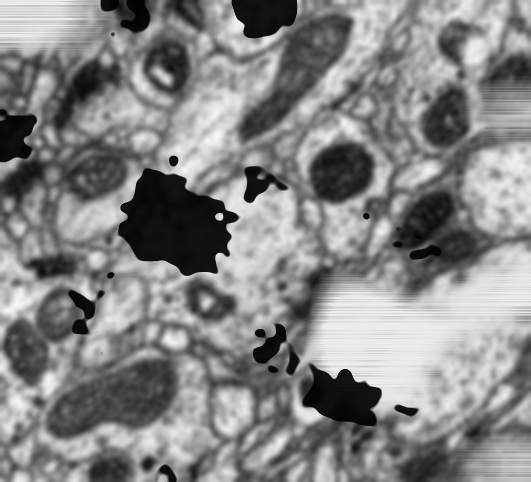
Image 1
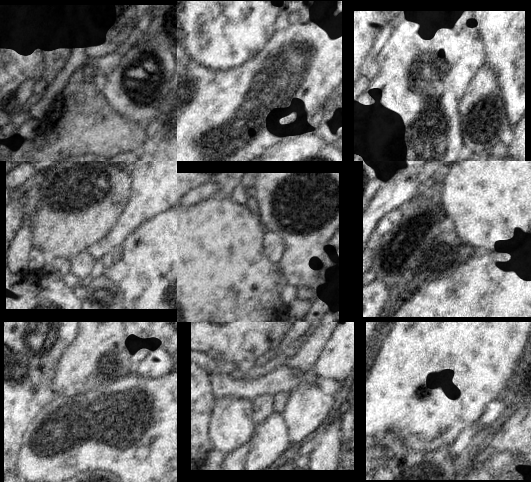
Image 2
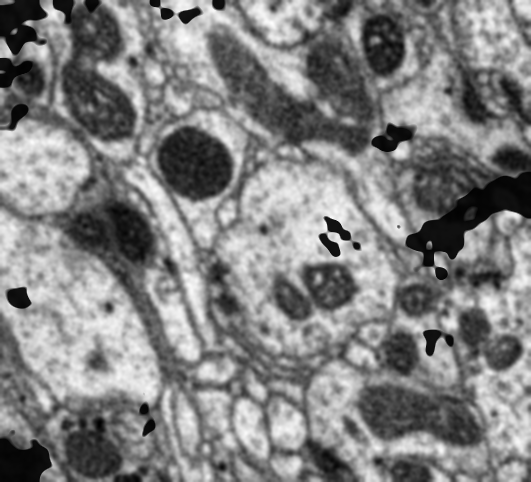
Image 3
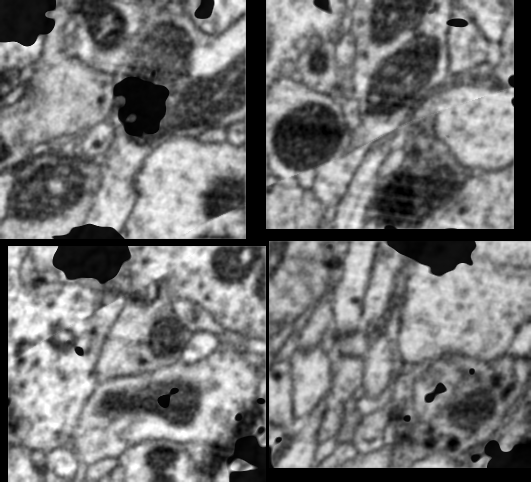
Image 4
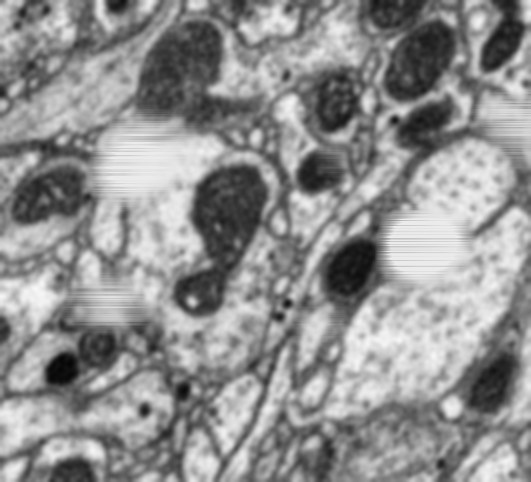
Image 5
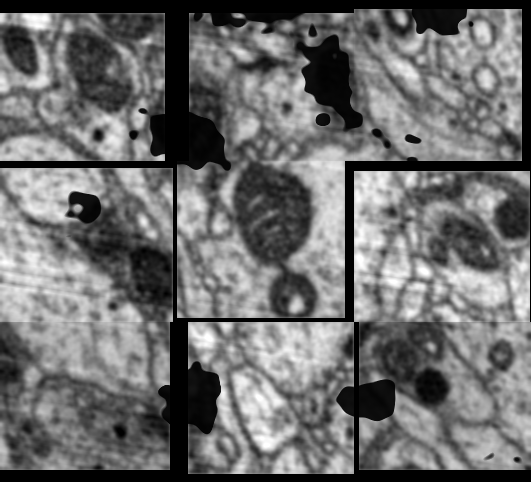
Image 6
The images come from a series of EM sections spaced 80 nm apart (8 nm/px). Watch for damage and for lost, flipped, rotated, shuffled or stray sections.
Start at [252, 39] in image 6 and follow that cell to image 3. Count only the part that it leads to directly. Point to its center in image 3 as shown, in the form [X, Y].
[286, 9]

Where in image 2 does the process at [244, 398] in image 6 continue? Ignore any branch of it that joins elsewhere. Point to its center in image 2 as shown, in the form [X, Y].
[272, 439]

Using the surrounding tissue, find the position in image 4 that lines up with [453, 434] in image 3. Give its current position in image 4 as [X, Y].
[112, 418]

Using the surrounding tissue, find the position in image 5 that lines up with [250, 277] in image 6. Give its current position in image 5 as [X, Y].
[242, 272]

